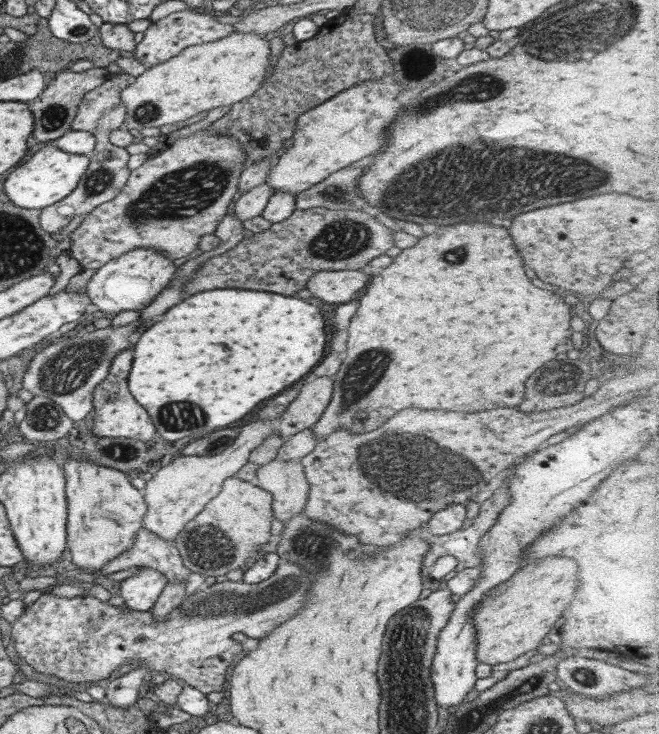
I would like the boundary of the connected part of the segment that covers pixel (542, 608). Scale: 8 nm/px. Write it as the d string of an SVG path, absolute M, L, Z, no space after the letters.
M545 558L521 567L511 578L491 587L475 603L471 624L475 628L475 658L490 667L515 660L545 641L545 634L573 599L575 564L567 558Z

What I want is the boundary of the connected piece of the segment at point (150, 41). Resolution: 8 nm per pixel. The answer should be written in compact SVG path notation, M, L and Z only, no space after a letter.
M185 9L181 12L169 14L167 17L161 18L156 22L152 22L143 31L142 39L135 44L130 55L149 68L161 64L169 60L169 58L173 58L173 56L177 56L187 46L195 46L195 44L201 44L203 42L213 42L213 40L219 40L223 36L229 36L231 32L235 31L235 27L215 21L206 12L195 12Z

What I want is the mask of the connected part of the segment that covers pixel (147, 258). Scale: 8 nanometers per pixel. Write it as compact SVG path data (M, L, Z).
M151 248L129 250L94 269L84 290L85 296L93 306L97 306L97 315L117 314L125 310L140 311L151 304L172 279L176 271L172 261Z

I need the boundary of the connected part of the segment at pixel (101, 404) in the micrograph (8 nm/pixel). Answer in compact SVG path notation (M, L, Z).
M133 346L117 352L117 355L111 359L109 370L105 378L93 389L92 406L93 418L91 421L86 421L89 426L89 432L92 436L98 438L131 438L140 442L152 442L153 424L149 422L145 410L133 400L133 396L127 392L127 374L129 374L129 366L131 366L131 356L133 356Z

